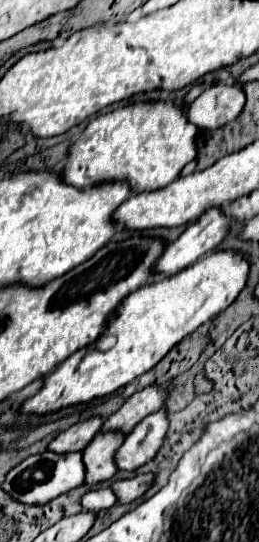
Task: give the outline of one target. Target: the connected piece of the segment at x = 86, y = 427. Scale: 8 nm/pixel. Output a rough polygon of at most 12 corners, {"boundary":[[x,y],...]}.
{"boundary":[[94,417],[72,425],[48,443],[48,451],[84,451],[102,427]]}

